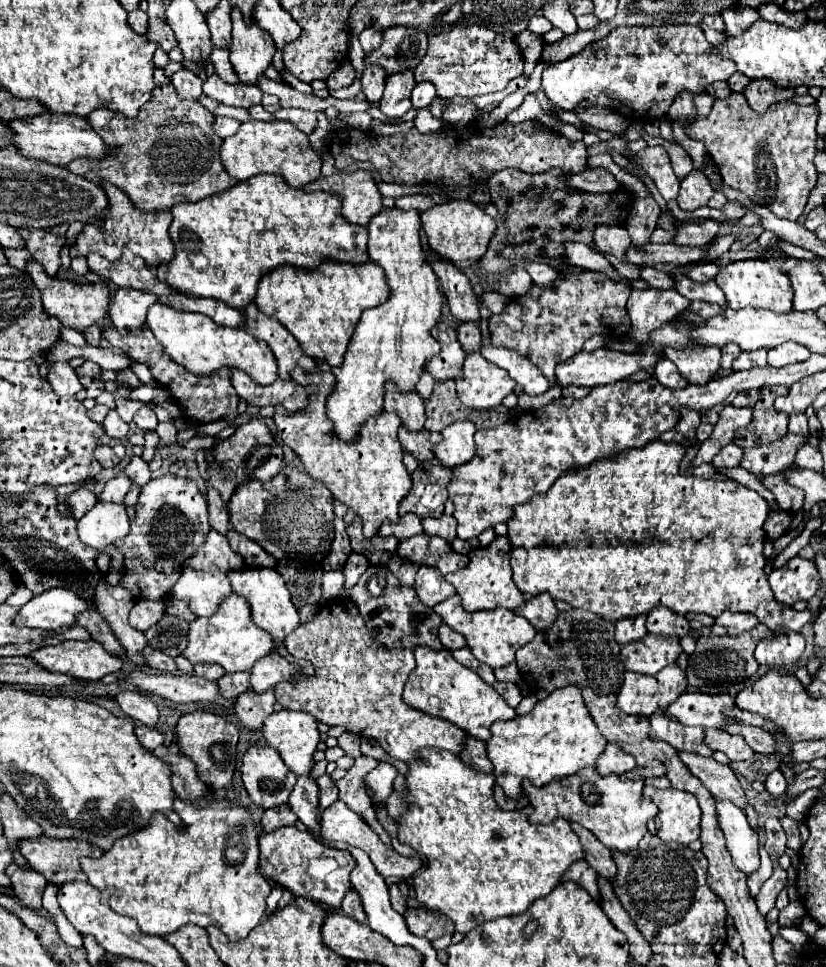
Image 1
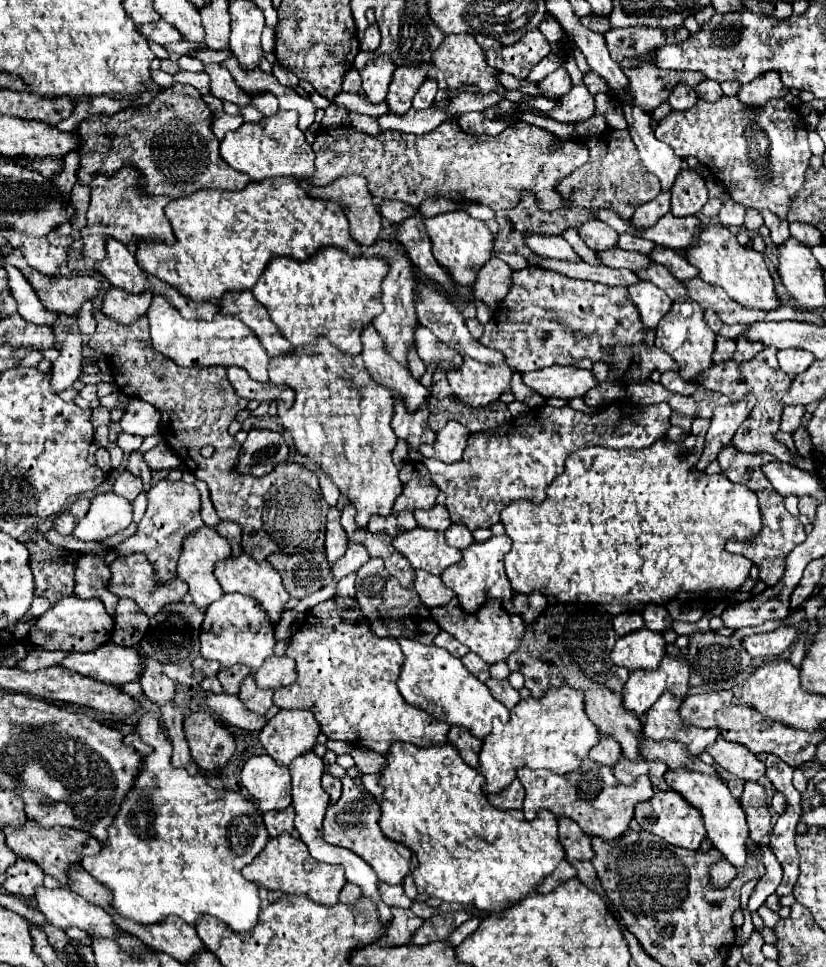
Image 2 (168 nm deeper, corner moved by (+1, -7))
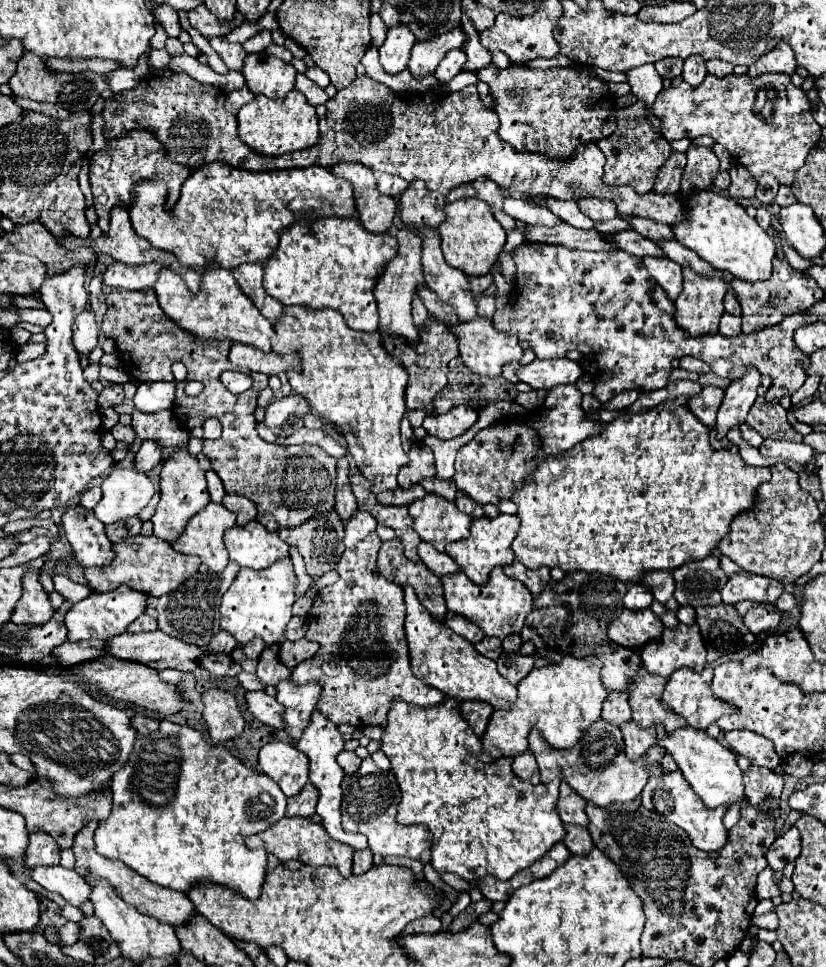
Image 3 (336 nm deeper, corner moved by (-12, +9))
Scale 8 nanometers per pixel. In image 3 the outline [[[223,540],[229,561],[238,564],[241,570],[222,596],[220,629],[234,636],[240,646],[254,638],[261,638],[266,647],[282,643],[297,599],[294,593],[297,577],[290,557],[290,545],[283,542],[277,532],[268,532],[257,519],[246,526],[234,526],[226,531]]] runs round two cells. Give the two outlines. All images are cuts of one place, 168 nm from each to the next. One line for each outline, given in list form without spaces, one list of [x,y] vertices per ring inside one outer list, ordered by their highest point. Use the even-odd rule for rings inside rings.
[[[257,519],[246,524],[246,526],[234,526],[230,531],[226,531],[223,538],[229,561],[235,562],[241,568],[250,568],[255,571],[262,571],[269,568],[277,560],[290,557],[290,545],[283,542],[277,532],[268,532]]]
[[[289,557],[277,560],[262,571],[241,568],[230,588],[223,594],[219,605],[220,629],[234,636],[238,645],[244,646],[254,638],[261,638],[266,647],[285,641],[286,625],[293,617],[293,604],[297,599],[294,593],[297,577],[292,563]]]

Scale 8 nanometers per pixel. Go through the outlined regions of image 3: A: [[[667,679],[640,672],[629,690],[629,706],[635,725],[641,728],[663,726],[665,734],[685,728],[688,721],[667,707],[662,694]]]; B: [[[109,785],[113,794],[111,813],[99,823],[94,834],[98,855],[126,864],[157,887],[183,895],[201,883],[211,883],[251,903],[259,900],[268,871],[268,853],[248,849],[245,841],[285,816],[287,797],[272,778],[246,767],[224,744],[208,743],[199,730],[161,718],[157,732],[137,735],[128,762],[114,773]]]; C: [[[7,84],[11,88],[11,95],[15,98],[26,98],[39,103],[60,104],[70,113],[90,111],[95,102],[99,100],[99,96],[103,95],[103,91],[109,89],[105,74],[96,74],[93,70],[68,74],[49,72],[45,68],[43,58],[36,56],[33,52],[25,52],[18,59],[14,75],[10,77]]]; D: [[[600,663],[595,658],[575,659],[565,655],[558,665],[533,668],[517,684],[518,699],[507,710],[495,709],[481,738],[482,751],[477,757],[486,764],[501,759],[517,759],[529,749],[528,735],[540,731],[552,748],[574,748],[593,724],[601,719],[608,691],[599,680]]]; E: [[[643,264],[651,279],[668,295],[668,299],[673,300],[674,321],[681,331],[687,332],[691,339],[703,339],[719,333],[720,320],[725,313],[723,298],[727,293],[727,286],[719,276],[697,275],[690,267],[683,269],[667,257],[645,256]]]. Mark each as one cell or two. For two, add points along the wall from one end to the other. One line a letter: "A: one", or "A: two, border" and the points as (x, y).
A: one
B: one
C: one
D: one
E: two, border (683, 269), (681, 292), (674, 301)

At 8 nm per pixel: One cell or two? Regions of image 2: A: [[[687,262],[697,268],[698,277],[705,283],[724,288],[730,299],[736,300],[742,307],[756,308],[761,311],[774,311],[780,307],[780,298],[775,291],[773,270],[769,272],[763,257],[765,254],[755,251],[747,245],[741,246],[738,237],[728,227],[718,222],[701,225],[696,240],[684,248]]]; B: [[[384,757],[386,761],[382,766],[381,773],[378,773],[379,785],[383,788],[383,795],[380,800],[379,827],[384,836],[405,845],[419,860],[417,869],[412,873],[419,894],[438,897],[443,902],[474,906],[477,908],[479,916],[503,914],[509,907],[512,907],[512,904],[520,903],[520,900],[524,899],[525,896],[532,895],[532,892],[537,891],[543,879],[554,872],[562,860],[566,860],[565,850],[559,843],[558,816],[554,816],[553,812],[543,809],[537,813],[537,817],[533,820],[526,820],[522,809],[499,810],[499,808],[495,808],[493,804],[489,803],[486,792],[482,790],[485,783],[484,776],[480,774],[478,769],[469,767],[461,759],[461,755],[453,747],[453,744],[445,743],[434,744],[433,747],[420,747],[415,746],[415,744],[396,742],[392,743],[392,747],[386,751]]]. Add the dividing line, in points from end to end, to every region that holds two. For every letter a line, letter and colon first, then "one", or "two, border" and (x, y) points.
A: one
B: one

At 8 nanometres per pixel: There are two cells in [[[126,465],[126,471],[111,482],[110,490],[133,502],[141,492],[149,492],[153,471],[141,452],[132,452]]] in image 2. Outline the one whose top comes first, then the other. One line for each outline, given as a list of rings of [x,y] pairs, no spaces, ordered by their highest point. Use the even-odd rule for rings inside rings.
[[[136,451],[132,452],[129,455],[128,463],[126,465],[126,471],[129,471],[133,473],[134,476],[141,478],[143,491],[145,493],[149,492],[150,488],[152,487],[151,476],[153,471],[151,470],[151,467],[149,467],[149,464],[147,464],[144,454]]]
[[[124,471],[111,482],[110,490],[119,496],[133,502],[137,496],[143,492],[143,484],[141,478],[134,476],[129,471]]]

